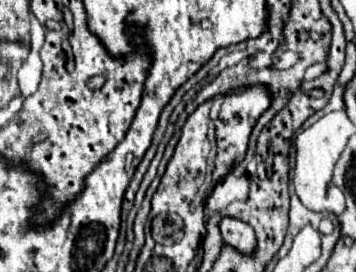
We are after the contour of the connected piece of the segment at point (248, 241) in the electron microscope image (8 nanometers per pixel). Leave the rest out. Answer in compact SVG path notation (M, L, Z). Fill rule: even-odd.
M225 217L219 225L221 229L221 235L223 235L223 241L227 245L231 245L233 249L237 249L239 253L243 255L253 255L257 251L257 237L255 237L255 231L239 221L239 219L231 219L231 217Z

